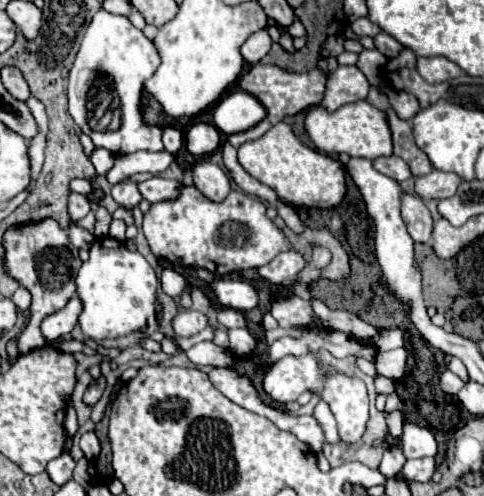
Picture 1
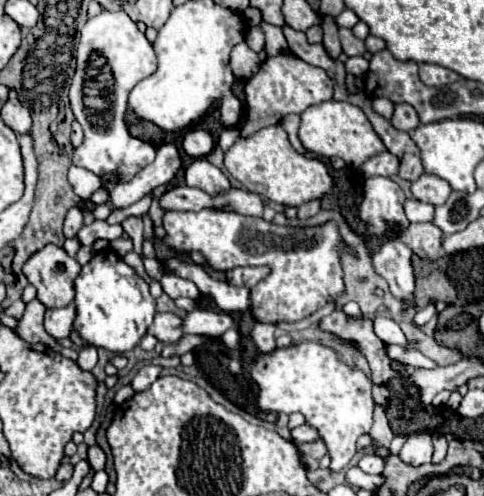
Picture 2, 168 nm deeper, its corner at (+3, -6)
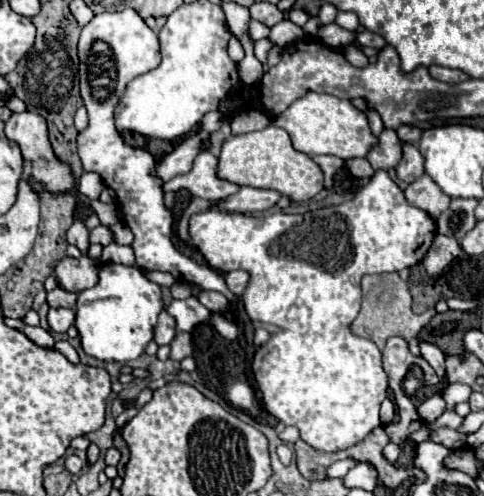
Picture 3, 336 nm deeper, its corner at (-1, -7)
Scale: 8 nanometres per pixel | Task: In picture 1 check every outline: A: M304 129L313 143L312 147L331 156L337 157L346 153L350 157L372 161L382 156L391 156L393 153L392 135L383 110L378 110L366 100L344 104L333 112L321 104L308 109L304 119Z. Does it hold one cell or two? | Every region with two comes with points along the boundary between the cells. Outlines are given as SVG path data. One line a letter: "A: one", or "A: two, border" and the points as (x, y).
A: one

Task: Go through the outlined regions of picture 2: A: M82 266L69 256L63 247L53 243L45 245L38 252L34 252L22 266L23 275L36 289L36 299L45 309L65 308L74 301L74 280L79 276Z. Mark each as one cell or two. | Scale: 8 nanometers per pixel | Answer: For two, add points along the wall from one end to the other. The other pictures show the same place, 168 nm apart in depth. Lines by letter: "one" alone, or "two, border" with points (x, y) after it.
A: one

